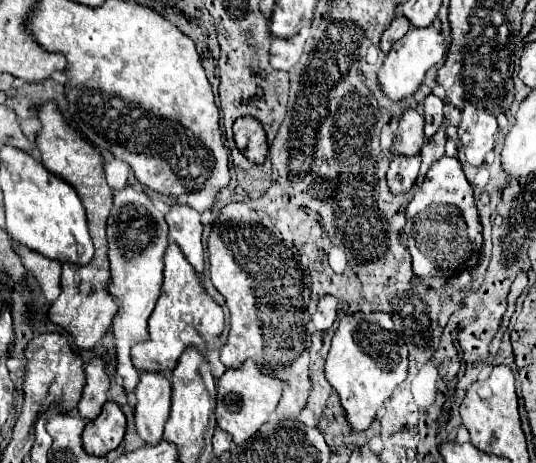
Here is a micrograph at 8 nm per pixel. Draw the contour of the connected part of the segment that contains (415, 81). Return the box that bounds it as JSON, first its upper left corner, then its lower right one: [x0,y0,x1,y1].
[378,24,446,100]

